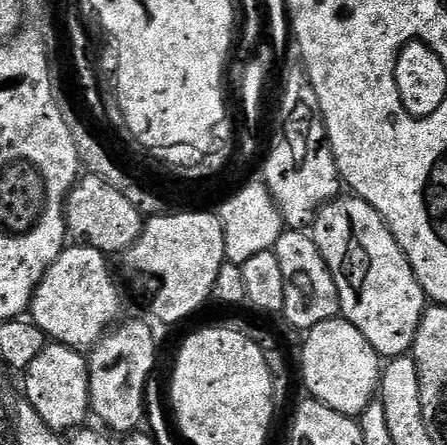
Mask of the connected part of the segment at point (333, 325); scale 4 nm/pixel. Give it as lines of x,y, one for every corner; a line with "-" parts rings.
342,318
321,322
309,329
306,336
307,341
303,344
303,384
311,391
308,393
341,414
352,418
358,417
359,413
365,411
371,405
371,401
376,399
379,391
381,375
379,353
373,350
373,346
369,346
369,342
365,342
365,334
361,334
357,326
353,326
348,320

